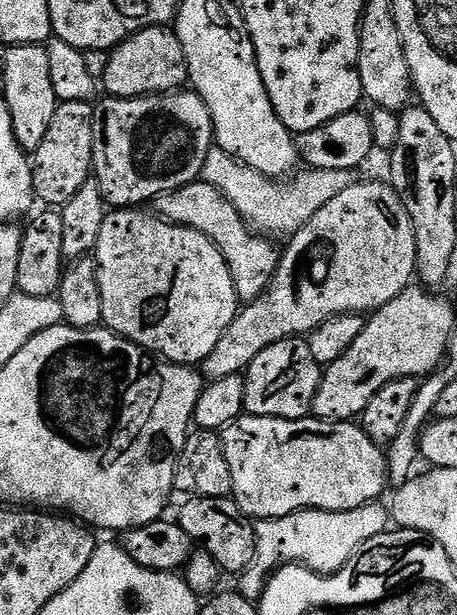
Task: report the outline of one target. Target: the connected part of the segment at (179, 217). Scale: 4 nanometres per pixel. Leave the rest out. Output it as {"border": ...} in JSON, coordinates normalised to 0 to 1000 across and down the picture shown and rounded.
{"border":[[[444,294],[409,298],[379,311],[363,311],[337,327],[339,348],[370,363],[389,363],[396,369],[422,369],[449,382],[470,398],[477,411],[503,437],[512,457],[519,488],[527,494],[554,493],[586,467],[595,447],[613,428],[615,410],[593,387],[562,382],[536,363],[534,354],[512,340],[512,333],[468,301]]]}

